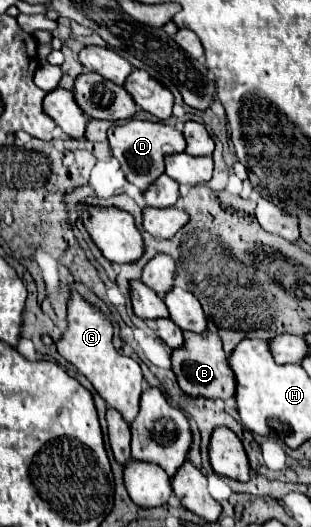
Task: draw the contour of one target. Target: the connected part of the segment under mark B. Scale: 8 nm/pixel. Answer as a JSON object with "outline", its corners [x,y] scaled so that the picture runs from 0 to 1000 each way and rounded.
{"outline":[[[595,630],[595,657],[582,664],[556,664],[556,706],[576,721],[576,732],[608,751],[653,755],[756,755],[756,710],[730,691],[730,672],[717,668],[717,653],[704,638],[685,630],[621,634]]]}

